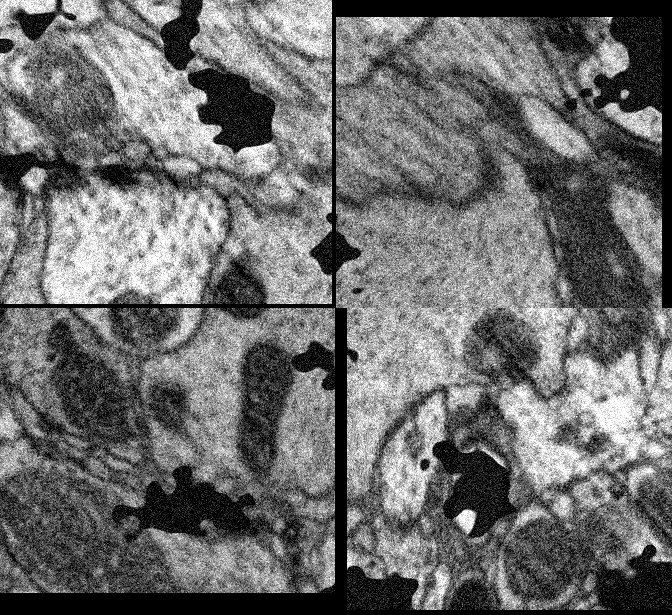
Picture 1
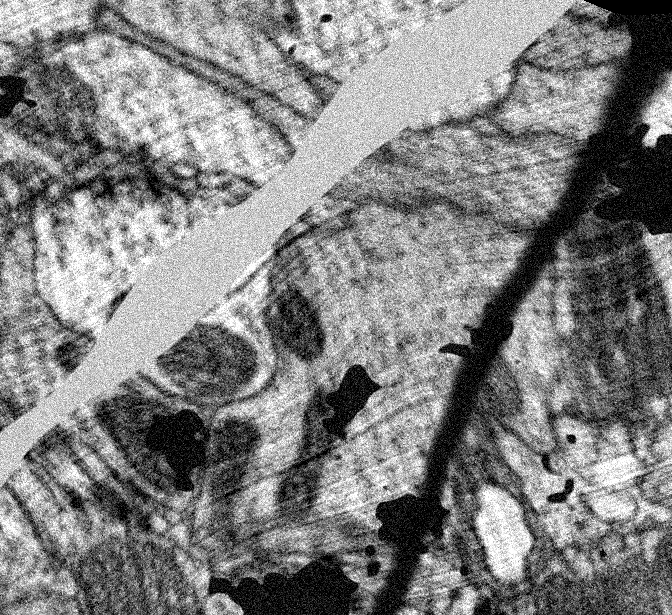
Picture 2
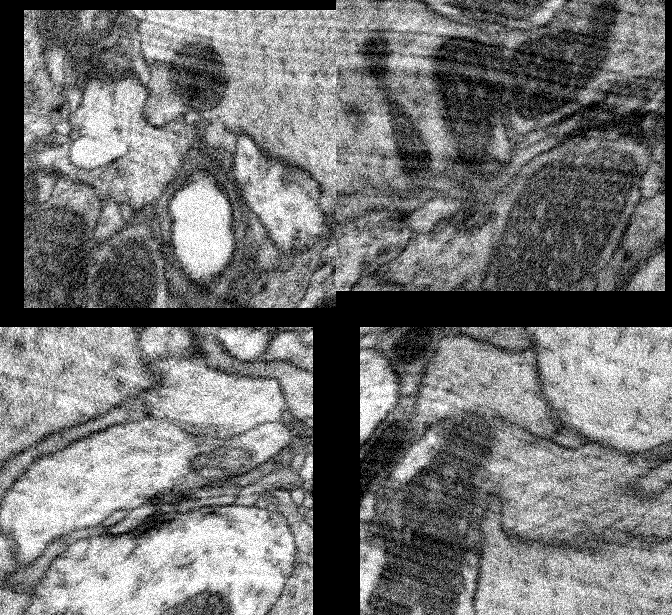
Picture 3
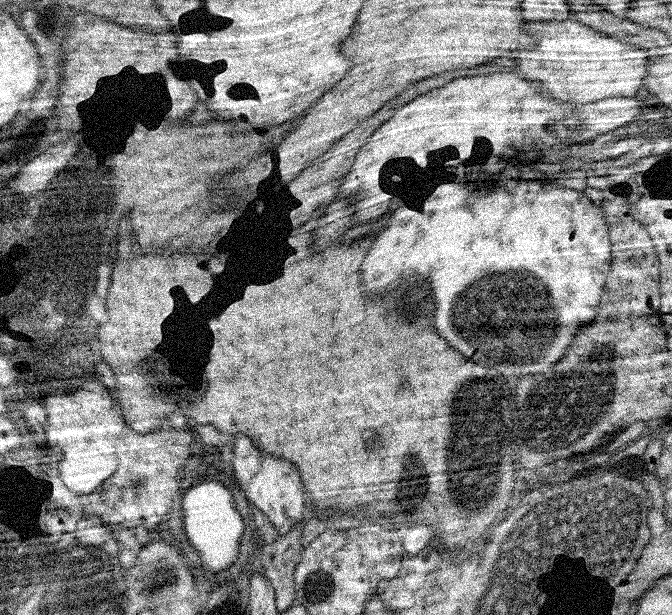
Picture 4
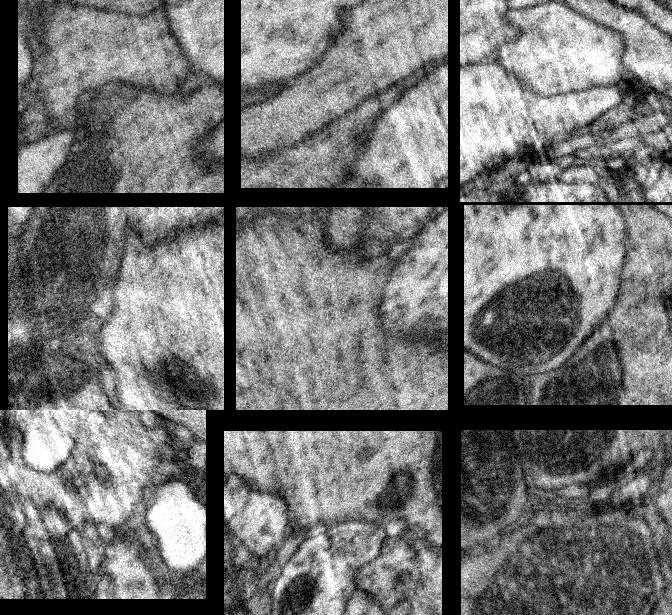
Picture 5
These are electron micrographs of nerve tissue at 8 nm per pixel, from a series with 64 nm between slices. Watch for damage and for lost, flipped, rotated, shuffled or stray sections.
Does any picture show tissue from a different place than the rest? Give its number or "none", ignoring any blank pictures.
none

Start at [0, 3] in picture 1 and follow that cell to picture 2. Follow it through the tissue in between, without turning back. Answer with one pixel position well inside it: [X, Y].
[40, 5]

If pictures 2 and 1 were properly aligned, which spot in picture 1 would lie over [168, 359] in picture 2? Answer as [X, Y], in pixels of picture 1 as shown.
[116, 315]

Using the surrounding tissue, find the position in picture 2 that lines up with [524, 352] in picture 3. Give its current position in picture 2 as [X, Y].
[538, 73]

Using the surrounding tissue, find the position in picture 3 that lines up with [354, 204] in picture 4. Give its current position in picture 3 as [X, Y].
[4, 554]

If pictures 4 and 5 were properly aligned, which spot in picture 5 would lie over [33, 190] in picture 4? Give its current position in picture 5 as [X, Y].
[41, 177]

